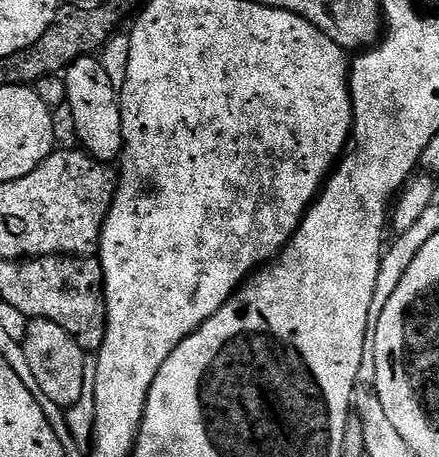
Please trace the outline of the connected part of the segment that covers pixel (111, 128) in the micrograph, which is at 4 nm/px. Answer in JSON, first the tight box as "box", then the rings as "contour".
{"box":[65,55,123,163],"contour":[[[95,55],[78,57],[72,65],[67,66],[65,80],[67,83],[66,108],[71,109],[71,117],[75,120],[75,133],[80,141],[78,144],[90,157],[108,163],[118,162],[123,151],[123,124],[119,110],[119,94],[113,87],[102,60]]]}

